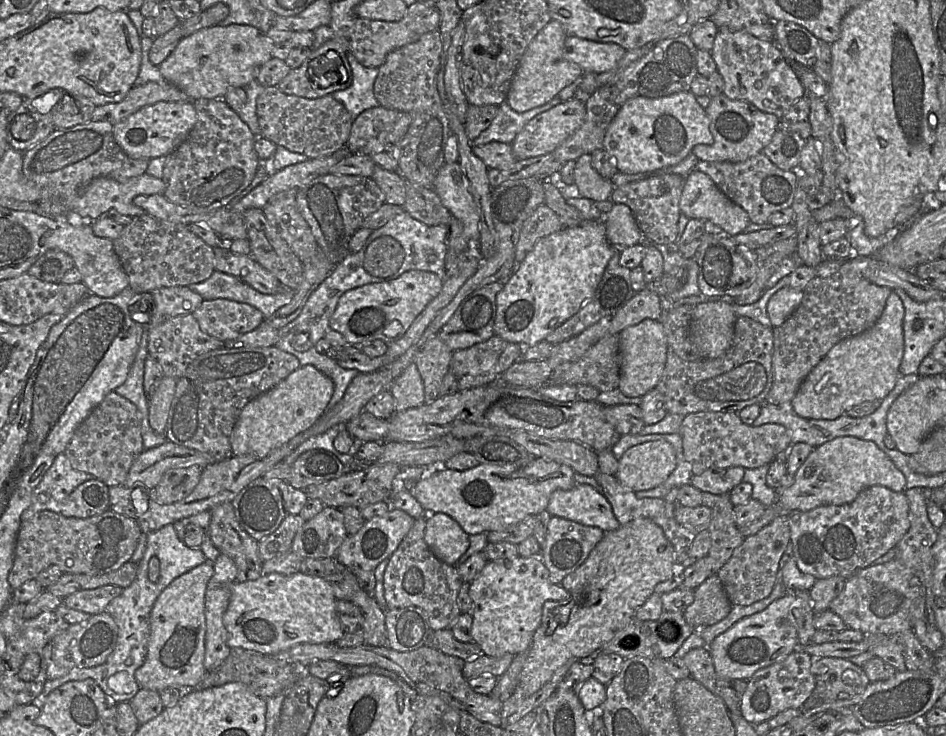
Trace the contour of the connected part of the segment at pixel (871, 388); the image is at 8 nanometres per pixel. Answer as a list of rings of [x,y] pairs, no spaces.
[[[892,291],[881,317],[871,328],[838,342],[811,370],[790,402],[796,414],[805,419],[835,420],[863,402],[883,400],[901,375],[904,315],[903,302]]]

